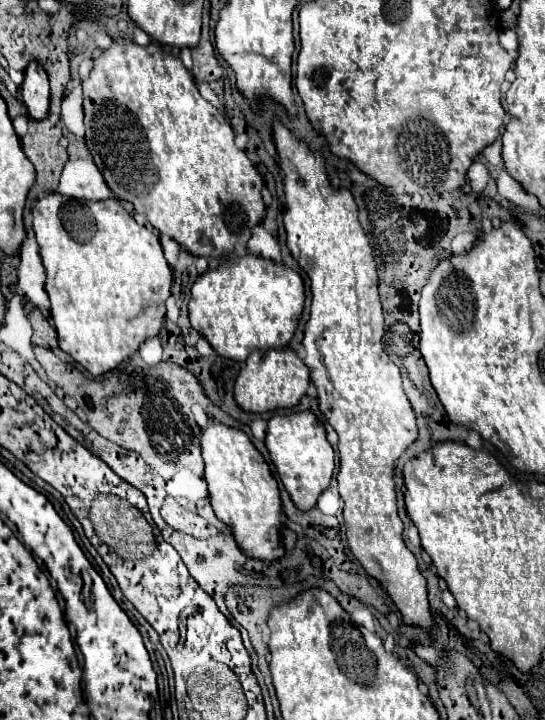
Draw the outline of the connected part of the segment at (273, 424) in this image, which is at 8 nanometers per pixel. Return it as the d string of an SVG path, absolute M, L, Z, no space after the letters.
M311 412L277 414L269 420L265 446L293 504L299 510L311 510L317 504L317 498L329 488L335 468L335 452L325 438L323 424Z

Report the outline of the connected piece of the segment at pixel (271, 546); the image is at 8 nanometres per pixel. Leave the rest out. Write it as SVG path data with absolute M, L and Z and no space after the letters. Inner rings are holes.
M211 420L201 436L205 482L209 486L209 500L217 518L231 528L233 538L241 552L249 558L263 560L265 564L279 560L285 554L281 544L281 498L279 486L273 478L269 464L259 450L251 444L245 432L223 426Z

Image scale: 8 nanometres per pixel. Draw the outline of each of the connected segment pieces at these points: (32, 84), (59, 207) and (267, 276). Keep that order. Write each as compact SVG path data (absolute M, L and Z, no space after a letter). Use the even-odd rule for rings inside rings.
M37 62L29 64L29 68L25 70L21 94L29 118L43 120L49 114L49 80L45 70Z
M59 192L55 194L47 194L41 200L37 200L35 204L35 216L33 216L33 230L41 248L41 258L43 258L43 266L47 272L47 284L45 290L49 294L51 300L51 318L55 320L55 328L57 328L57 336L59 336L59 346L63 352L67 352L77 364L81 364L91 376L101 376L113 368L117 368L121 362L129 360L131 354L135 354L139 350L139 346L147 340L153 338L161 332L163 328L163 318L165 318L165 302L169 298L169 288L171 288L171 280L173 280L173 272L167 266L165 258L163 258L163 248L159 244L159 238L153 234L153 230L139 226L133 216L121 206L121 202L117 198L111 198L107 202L77 202L71 198L61 196Z
M235 256L197 278L189 300L191 326L221 358L245 362L253 350L287 348L305 304L303 280L297 272L259 256Z

